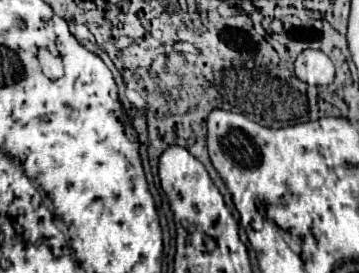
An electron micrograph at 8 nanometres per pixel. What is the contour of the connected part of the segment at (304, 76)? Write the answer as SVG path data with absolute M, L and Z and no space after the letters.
M304 49L294 61L294 73L300 81L308 85L330 85L334 81L334 65L322 53L314 49Z

